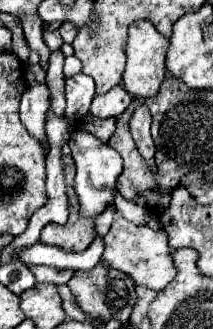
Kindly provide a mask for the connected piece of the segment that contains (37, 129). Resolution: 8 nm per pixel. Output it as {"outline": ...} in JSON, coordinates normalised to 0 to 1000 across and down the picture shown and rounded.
{"outline":[[[108,188],[108,201],[117,201],[117,280],[108,280],[99,334],[89,334],[99,340],[99,371],[221,450],[211,340],[230,334],[230,267],[164,243],[146,213],[127,207],[136,188]]]}

